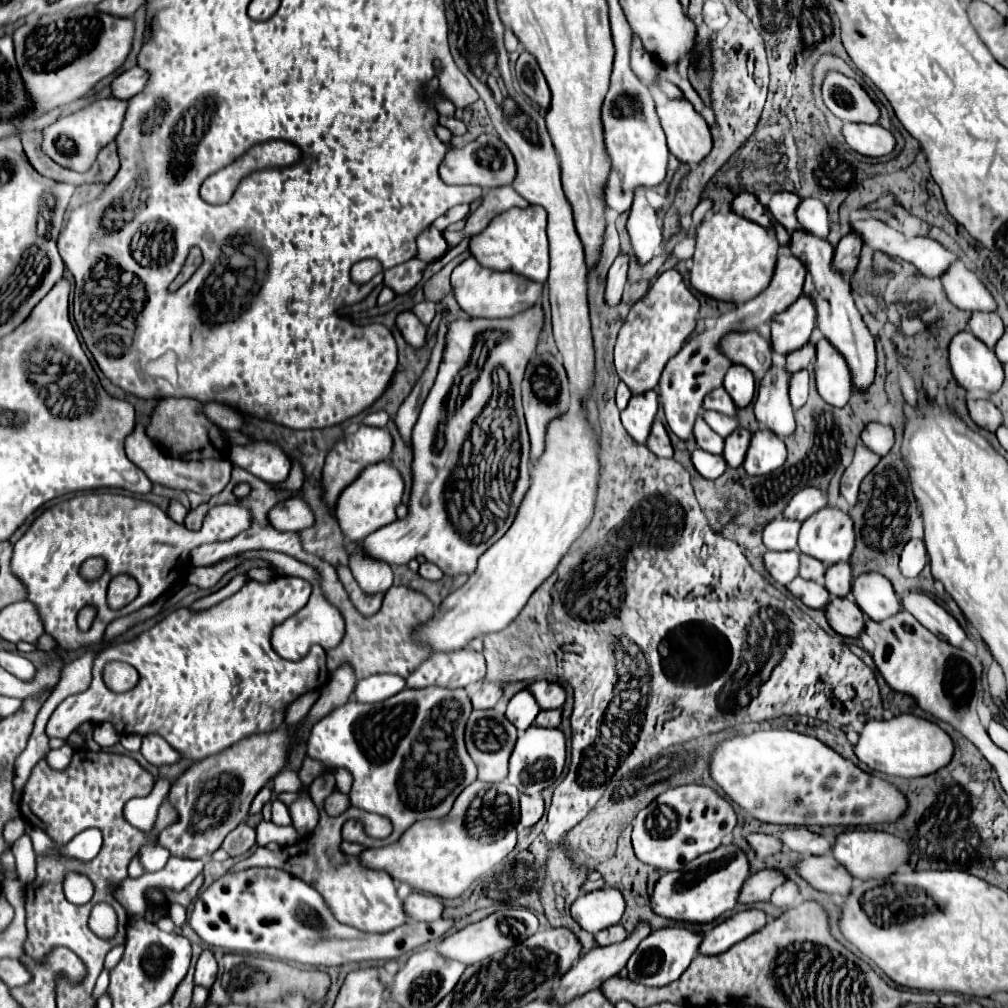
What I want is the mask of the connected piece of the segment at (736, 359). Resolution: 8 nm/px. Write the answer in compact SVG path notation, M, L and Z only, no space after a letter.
M756 331L730 333L720 341L720 351L736 365L748 367L752 373L766 371L772 365L770 341L762 339Z

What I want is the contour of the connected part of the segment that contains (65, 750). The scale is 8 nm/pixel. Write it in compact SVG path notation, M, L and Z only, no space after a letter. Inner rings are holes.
M64 745L64 747L60 747L60 749L52 749L52 751L48 751L48 755L46 755L46 761L50 763L50 767L52 769L66 769L68 767L68 763L70 763L70 759L72 759L72 753L74 753L74 749L70 749L68 745Z

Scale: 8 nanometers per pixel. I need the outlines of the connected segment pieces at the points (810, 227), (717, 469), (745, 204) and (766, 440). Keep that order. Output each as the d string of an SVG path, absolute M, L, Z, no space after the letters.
M802 199L798 209L796 209L796 217L802 229L806 229L808 233L826 239L828 237L828 213L826 213L826 205L818 199Z
M694 449L694 453L692 453L692 465L706 479L720 477L724 473L724 469L728 467L724 463L722 455L712 455L712 453L704 451L704 449Z
M740 193L736 195L736 199L732 201L732 211L738 213L740 217L746 217L766 229L772 227L772 221L766 213L766 207L752 195L752 193Z
M764 429L754 431L744 459L744 469L750 475L766 475L786 461L786 445L776 433Z

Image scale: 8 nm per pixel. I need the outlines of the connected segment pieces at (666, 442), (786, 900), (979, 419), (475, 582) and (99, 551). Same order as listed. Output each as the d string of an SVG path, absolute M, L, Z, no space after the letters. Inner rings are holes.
M654 421L652 429L650 429L650 435L648 435L648 441L646 441L646 447L656 453L658 457L672 457L672 445L670 445L670 437L662 425L662 421Z
M786 881L784 885L780 885L780 887L778 887L778 889L772 893L770 901L772 901L774 905L786 907L786 905L796 903L798 895L800 895L800 887L798 887L794 881Z
M968 399L968 413L970 419L988 431L996 431L1002 425L1002 413L988 401L988 399Z
M576 407L570 409L570 413L566 413L564 417L560 417L560 421L552 421L552 427L548 425L544 457L538 457L530 463L530 489L524 495L524 501L520 503L512 527L480 557L478 569L470 575L470 579L442 601L438 615L434 615L428 625L418 631L416 639L428 643L432 651L462 649L474 637L506 629L522 611L530 595L554 573L556 565L560 563L560 557L568 553L570 545L592 521L600 481L600 431L588 415L588 409Z
M94 491L60 501L54 507L46 509L40 517L36 517L34 523L30 525L30 529L14 545L12 571L28 587L28 599L38 607L46 633L50 633L58 641L58 645L60 645L58 651L74 651L78 647L92 647L92 645L104 647L102 635L104 635L104 629L108 627L108 623L122 615L130 615L138 609L142 609L144 605L150 605L154 599L158 599L162 593L166 593L166 589L180 579L180 571L182 571L182 577L186 575L186 569L190 565L188 555L194 547L198 547L202 543L212 543L212 541L226 541L226 539L234 537L236 533L248 529L248 525L250 525L250 513L246 507L218 505L216 509L210 509L210 513L204 519L204 527L200 531L190 531L184 525L170 519L168 513L162 511L154 503L107 491ZM88 557L104 557L108 561L106 573L96 581L86 581L80 577L78 569ZM122 573L126 573L138 581L140 593L124 609L118 609L112 615L112 609L106 605L106 589L108 589L110 579L116 575L122 575ZM88 605L96 609L96 619L92 621L90 631L82 633L76 625L76 615L82 607L88 607Z

